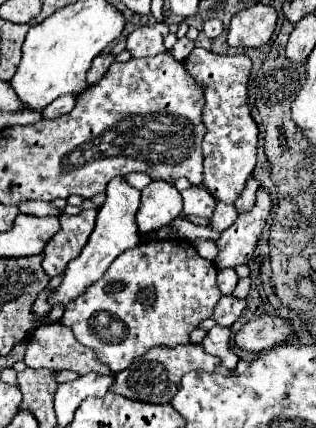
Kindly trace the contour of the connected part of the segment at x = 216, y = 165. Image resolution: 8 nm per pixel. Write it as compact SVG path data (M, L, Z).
M195 48L187 60L183 62L185 70L197 80L205 84L205 106L203 106L203 124L205 124L205 136L203 136L203 166L205 166L205 180L203 186L221 202L233 204L237 196L241 194L245 180L251 176L255 162L257 162L257 136L259 128L251 116L249 104L247 104L247 86L249 86L249 72L251 72L251 60L245 54L235 56L221 56L203 48Z

